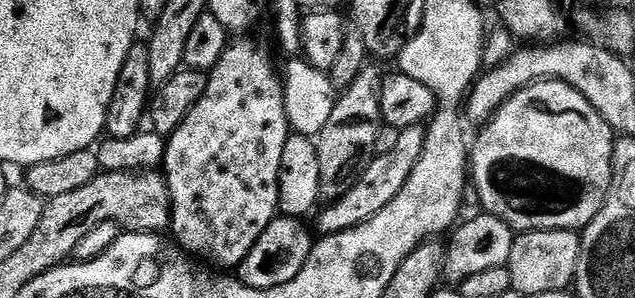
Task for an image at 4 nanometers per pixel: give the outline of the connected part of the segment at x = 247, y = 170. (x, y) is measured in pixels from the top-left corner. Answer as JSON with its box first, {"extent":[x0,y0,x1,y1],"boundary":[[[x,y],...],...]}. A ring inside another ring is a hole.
{"extent":[161,39,292,267],"boundary":[[[244,39],[236,40],[235,45],[227,44],[216,67],[209,70],[210,82],[204,95],[200,95],[200,103],[188,111],[184,123],[166,141],[166,156],[161,163],[170,189],[173,240],[189,256],[214,267],[241,265],[256,239],[279,216],[280,159],[284,143],[292,135],[285,111],[283,78],[277,72],[274,74],[274,65],[264,50],[240,40]]]}

